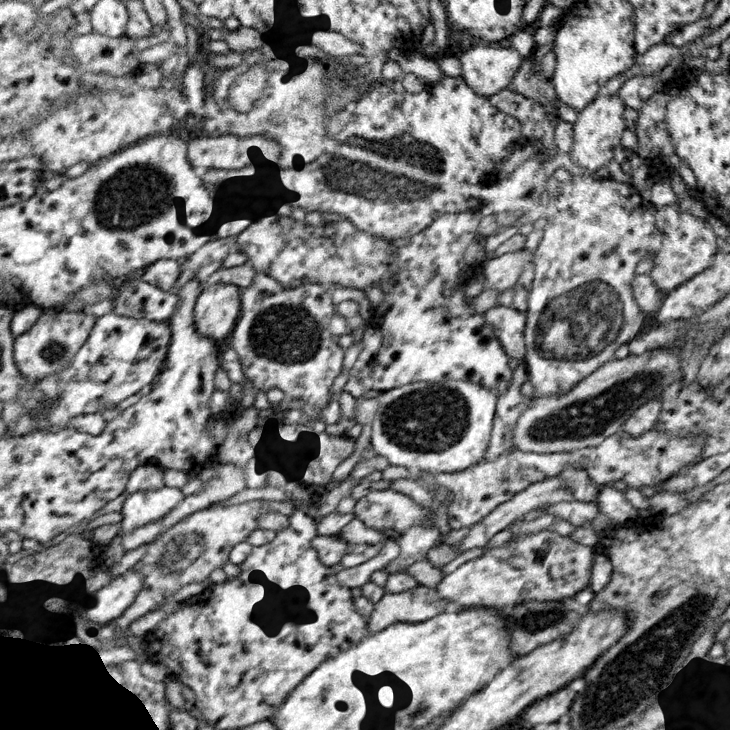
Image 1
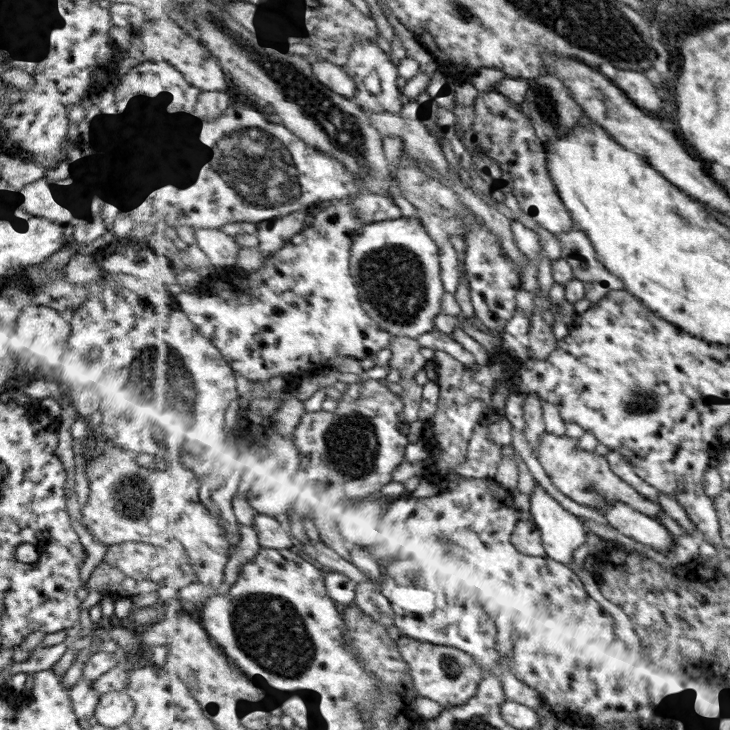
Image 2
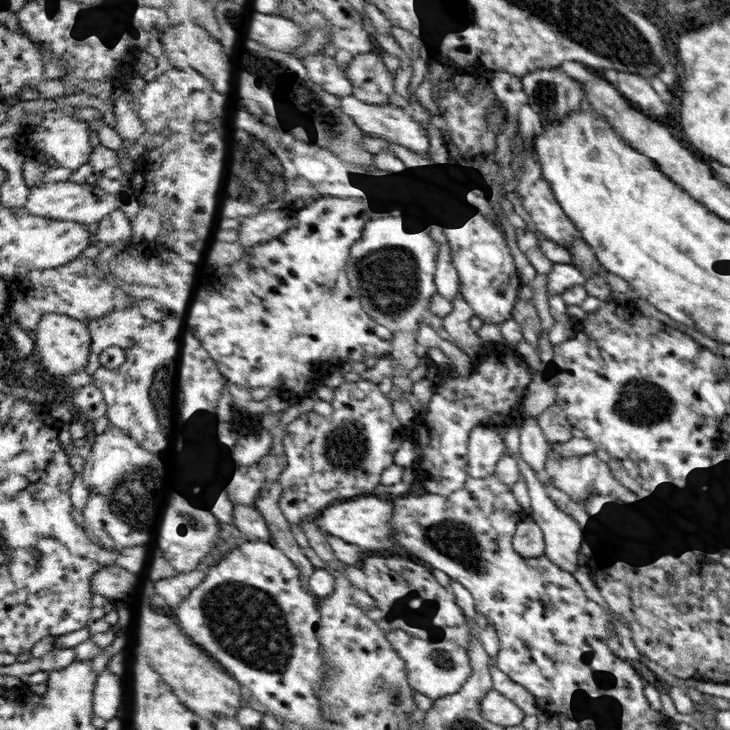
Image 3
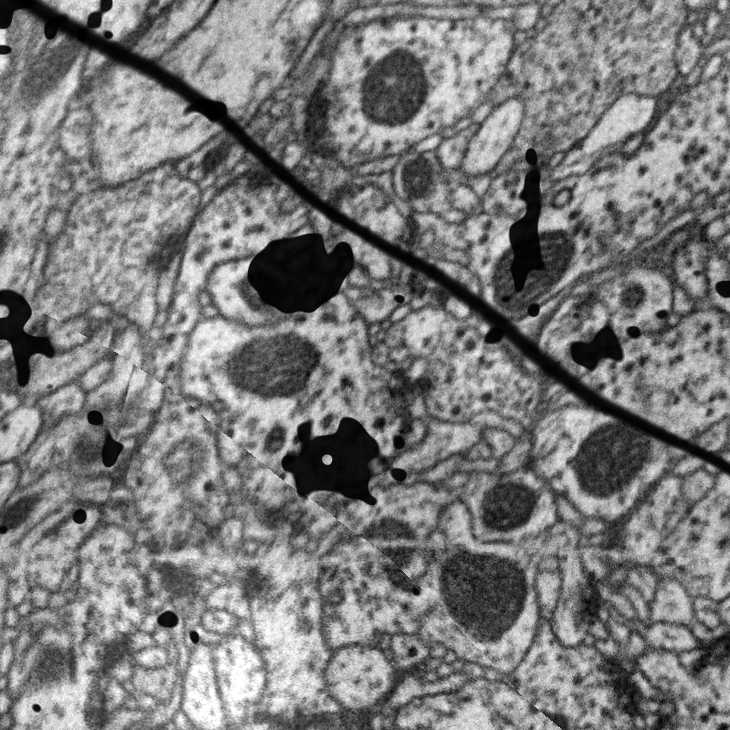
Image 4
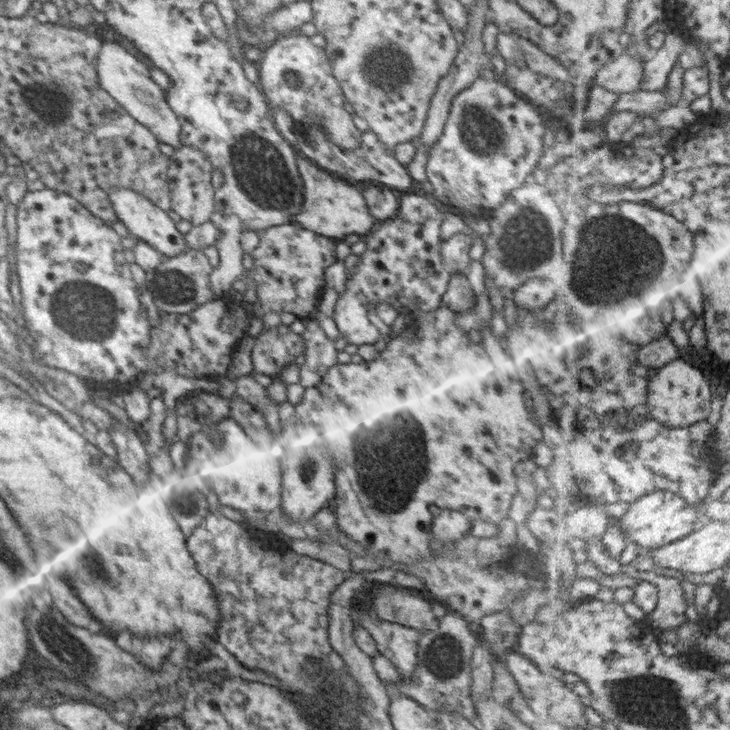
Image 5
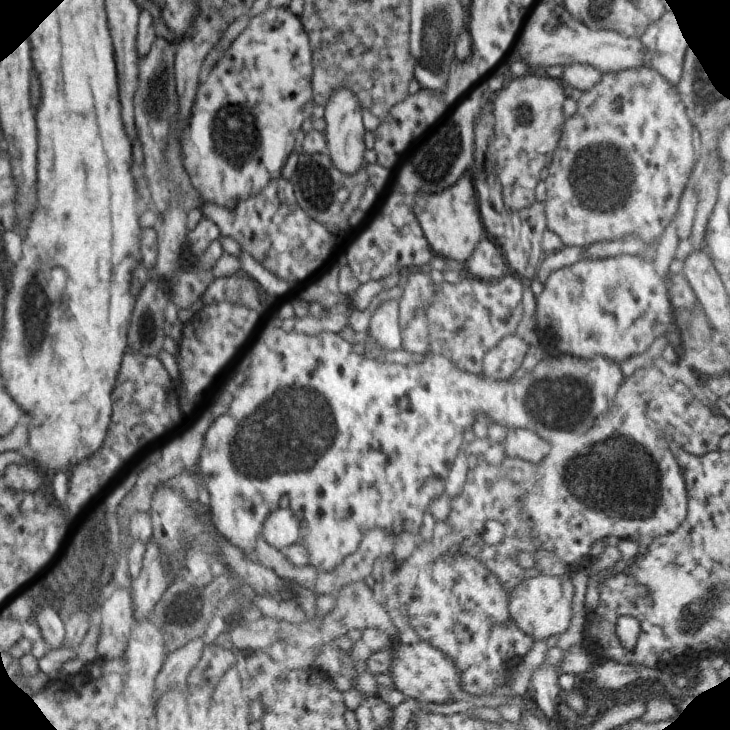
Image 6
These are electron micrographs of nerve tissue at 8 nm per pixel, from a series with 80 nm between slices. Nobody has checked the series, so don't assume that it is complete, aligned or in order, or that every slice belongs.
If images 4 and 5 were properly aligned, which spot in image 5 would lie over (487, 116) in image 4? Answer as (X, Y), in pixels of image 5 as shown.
(115, 218)

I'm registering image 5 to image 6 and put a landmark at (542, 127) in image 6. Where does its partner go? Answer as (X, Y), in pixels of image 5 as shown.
(312, 76)

